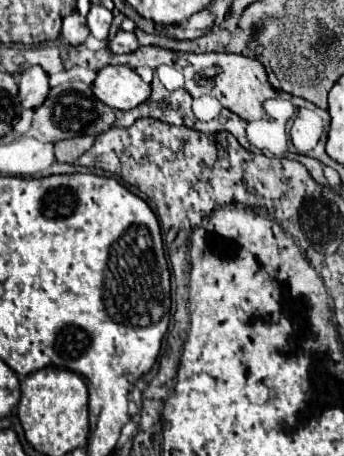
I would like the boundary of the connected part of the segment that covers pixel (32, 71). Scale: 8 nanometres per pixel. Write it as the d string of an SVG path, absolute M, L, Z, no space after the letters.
M33 65L21 73L19 81L19 95L21 95L21 105L25 109L37 109L43 105L47 93L49 93L49 79L47 73L39 67Z

